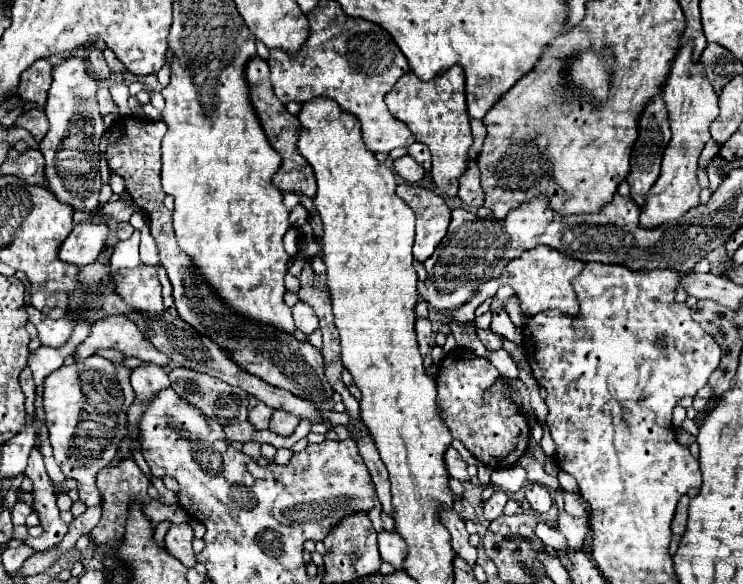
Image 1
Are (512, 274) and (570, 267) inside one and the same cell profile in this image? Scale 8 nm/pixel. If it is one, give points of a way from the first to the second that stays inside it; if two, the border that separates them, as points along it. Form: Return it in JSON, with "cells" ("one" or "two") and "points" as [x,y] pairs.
{"cells":"one","points":[[529,260]]}

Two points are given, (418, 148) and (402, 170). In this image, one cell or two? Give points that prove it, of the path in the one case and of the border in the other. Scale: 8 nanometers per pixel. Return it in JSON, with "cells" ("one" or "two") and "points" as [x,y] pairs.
{"cells":"two","points":[[408,154],[427,173]]}

